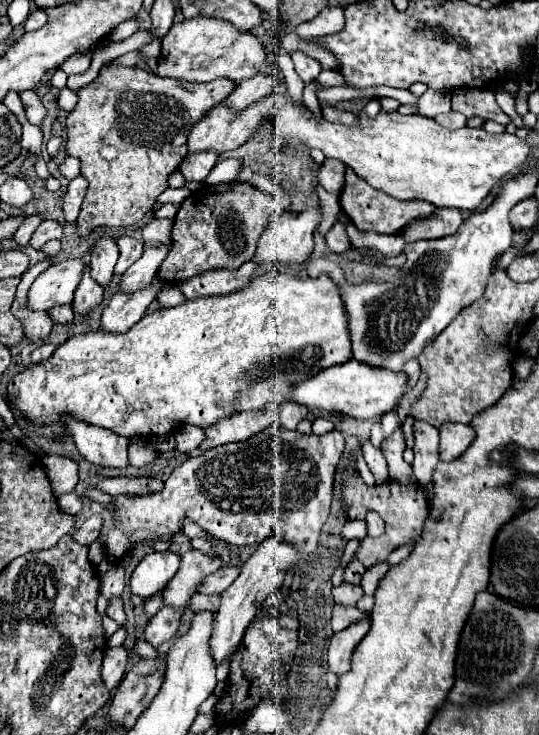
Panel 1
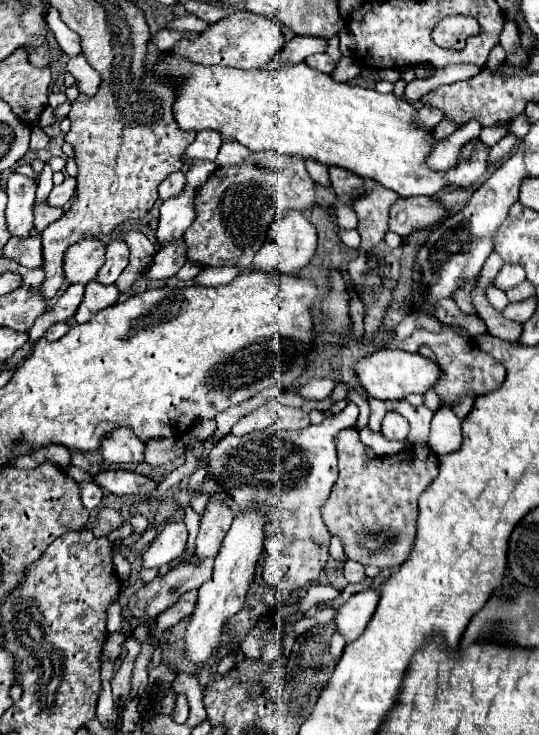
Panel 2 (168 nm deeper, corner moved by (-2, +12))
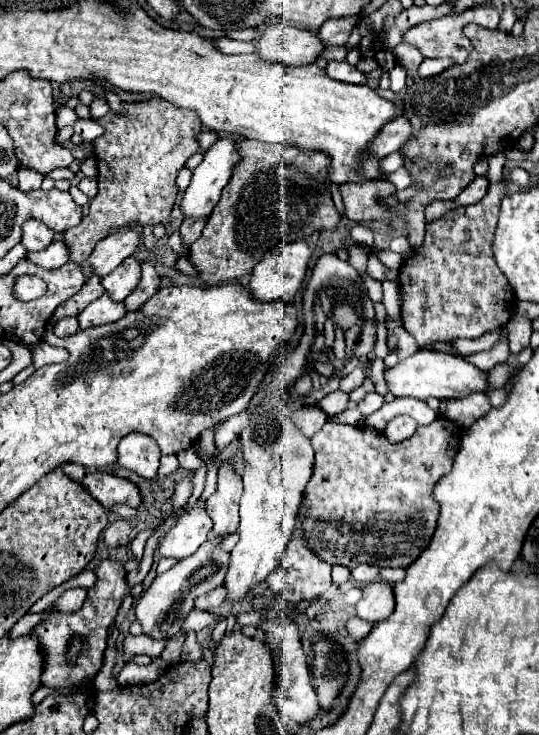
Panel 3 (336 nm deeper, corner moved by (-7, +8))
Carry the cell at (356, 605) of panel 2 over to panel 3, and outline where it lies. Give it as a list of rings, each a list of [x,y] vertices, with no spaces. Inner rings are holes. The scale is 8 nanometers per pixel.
[[[371,582],[363,588],[363,598],[355,604],[355,614],[369,622],[385,620],[395,608],[393,586],[389,582]]]

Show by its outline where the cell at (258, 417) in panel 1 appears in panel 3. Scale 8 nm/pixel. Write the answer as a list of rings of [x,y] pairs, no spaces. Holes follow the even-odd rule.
[[[313,404],[313,406],[305,406],[301,410],[295,410],[291,414],[291,418],[303,430],[303,434],[309,436],[309,438],[327,422],[327,414],[321,410],[319,404]]]

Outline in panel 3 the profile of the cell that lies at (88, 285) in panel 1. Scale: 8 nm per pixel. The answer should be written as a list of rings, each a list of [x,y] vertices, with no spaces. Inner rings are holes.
[[[105,292],[101,298],[93,300],[81,314],[79,314],[79,326],[81,328],[93,328],[93,326],[103,326],[121,320],[127,314],[123,304],[117,304],[109,298]]]

